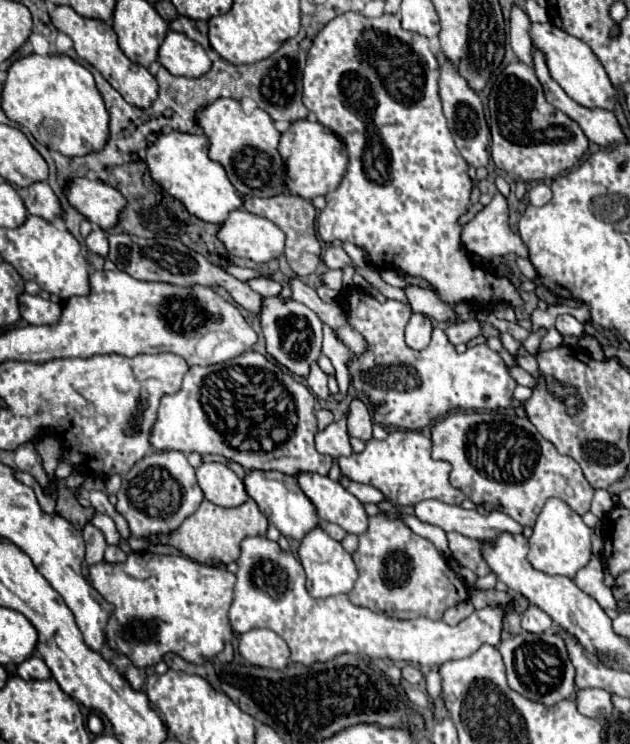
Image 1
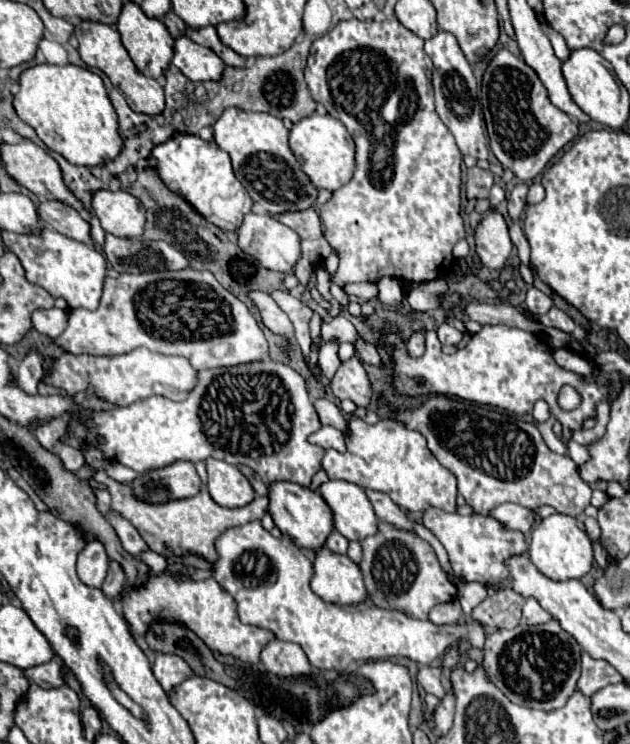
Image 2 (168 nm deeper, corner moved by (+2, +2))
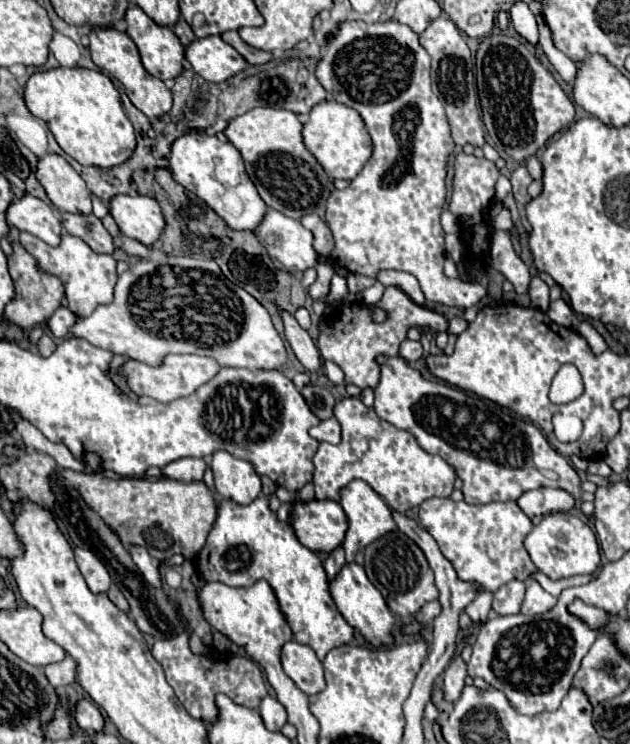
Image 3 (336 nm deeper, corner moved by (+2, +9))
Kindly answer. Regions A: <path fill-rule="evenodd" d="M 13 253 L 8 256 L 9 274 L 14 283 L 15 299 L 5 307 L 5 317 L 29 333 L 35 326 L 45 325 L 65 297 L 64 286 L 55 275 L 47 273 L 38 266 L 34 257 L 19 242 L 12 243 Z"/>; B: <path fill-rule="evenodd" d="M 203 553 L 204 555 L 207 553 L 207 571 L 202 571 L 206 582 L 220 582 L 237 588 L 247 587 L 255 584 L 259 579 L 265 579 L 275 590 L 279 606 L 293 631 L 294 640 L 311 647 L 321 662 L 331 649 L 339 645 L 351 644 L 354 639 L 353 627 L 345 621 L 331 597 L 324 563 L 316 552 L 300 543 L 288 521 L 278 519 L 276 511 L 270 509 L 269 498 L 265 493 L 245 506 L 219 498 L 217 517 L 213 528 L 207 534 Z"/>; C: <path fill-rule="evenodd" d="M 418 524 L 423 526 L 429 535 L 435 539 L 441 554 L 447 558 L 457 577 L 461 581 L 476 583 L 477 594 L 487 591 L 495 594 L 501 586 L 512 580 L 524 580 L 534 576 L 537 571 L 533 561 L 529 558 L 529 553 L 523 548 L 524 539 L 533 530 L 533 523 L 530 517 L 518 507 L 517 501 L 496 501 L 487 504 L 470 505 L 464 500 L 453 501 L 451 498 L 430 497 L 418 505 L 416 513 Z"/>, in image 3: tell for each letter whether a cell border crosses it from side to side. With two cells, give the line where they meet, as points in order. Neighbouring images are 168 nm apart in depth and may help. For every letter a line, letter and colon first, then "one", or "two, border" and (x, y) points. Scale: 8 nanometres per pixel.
A: one
B: one
C: one

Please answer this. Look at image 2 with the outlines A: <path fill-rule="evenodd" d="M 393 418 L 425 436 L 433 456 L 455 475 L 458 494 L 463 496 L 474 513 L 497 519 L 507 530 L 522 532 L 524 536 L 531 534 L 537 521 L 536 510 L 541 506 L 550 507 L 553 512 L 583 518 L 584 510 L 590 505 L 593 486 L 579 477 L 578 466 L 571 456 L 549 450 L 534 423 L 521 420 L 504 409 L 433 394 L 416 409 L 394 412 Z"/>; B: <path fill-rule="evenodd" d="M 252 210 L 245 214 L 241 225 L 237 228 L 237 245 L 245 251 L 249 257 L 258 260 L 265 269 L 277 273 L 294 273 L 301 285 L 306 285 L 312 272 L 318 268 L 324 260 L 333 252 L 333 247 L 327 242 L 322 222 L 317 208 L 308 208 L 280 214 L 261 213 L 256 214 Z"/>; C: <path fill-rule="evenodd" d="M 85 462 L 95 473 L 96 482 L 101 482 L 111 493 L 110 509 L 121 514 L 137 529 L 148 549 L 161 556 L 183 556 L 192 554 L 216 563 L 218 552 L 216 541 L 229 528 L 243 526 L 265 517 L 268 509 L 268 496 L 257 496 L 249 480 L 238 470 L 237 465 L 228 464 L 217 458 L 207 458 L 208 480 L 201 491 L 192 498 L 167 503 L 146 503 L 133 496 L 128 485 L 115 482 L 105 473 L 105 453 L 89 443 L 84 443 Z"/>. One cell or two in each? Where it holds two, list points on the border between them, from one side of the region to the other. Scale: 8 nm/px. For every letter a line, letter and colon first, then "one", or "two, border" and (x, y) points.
A: two, border (535, 511), (516, 503), (505, 502), (493, 507), (488, 514)
B: two, border (271, 217), (275, 217), (288, 225), (298, 236), (299, 257), (290, 271)
C: two, border (204, 485), (208, 494), (225, 507), (242, 506), (250, 501), (255, 494)

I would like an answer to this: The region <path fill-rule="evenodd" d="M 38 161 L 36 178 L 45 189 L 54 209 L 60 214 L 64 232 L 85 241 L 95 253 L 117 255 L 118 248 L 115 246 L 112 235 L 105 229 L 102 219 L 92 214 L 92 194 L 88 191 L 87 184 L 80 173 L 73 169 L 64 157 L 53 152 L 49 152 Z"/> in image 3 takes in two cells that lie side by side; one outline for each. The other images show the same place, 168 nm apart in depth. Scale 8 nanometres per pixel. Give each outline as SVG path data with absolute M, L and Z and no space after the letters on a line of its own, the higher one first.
M49 152L38 161L36 178L58 213L92 214L92 194L64 157Z
M64 212L59 214L64 232L85 241L95 253L117 255L118 248L115 246L112 235L105 229L102 219L98 219L93 214Z

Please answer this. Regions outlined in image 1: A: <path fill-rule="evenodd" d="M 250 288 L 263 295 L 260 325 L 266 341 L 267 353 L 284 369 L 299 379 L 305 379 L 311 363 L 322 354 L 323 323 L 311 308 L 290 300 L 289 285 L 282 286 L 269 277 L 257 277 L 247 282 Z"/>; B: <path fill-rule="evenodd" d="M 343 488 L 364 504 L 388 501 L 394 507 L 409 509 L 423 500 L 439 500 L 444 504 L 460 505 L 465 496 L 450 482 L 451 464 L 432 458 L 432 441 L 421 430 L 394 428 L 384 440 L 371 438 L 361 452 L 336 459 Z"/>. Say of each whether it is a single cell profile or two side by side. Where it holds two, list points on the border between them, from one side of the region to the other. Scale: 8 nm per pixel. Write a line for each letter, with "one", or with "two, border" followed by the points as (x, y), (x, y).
A: two, border (284, 286), (281, 289), (281, 293), (277, 296), (264, 297)
B: two, border (341, 477), (373, 485), (386, 500)

